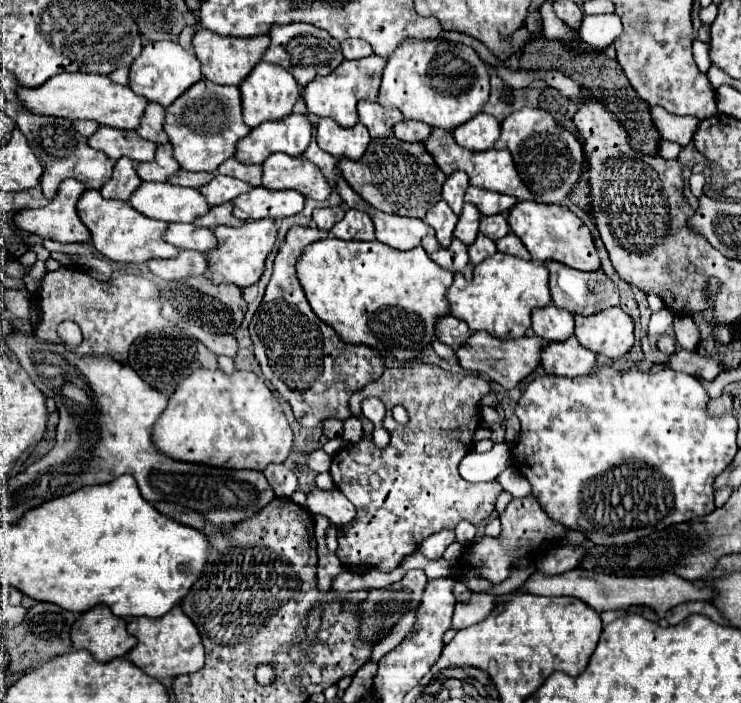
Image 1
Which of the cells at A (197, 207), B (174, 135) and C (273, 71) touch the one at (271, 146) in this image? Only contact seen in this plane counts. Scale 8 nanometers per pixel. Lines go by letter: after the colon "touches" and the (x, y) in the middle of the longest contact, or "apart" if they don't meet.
A: apart
B: touches (240, 139)
C: touches (271, 121)

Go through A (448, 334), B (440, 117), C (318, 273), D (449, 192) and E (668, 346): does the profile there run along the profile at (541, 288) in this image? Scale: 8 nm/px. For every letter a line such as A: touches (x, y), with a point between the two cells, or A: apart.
A: touches (461, 320)
B: apart
C: touches (445, 294)
D: apart
E: apart

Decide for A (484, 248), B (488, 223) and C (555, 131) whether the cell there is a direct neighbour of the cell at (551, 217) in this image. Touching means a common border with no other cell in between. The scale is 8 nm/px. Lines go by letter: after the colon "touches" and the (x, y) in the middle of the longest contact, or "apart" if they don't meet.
A: apart
B: touches (507, 222)
C: touches (548, 203)

